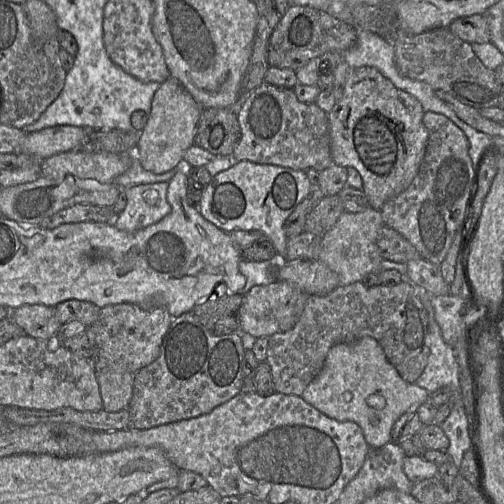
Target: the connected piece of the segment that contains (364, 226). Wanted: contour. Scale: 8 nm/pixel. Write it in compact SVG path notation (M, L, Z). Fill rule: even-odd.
M372 207L356 213L344 211L328 232L321 236L317 259L339 275L339 285L362 281L369 273L382 269L384 258L377 245L378 233L382 226L384 222L381 212Z

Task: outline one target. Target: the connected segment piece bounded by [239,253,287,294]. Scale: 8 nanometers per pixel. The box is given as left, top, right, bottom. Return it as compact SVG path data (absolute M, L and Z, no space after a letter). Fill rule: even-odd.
M278 253L270 260L260 262L241 259L239 270L246 277L246 284L241 294L247 293L254 286L267 285L276 281L275 270L284 266L286 262L286 258Z

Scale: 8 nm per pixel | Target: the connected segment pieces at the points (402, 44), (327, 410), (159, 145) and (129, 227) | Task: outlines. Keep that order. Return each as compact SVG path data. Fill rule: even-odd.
M447 27L431 29L421 34L399 35L393 42L395 65L407 78L429 84L434 90L442 90L463 104L475 109L499 106L501 87L495 71L486 68L472 49L472 45L455 36Z
M365 336L330 348L318 376L306 387L302 398L329 418L352 421L360 426L370 449L392 441L391 431L398 418L427 402L430 393L402 379L376 339Z
M173 78L161 83L153 96L151 112L135 148L135 155L143 168L154 174L163 174L183 160L186 150L194 144L194 136L202 108Z
M167 182L139 184L124 189L127 204L125 209L117 214L115 226L119 230L134 233L159 222L171 211L171 206L167 201L167 189Z

